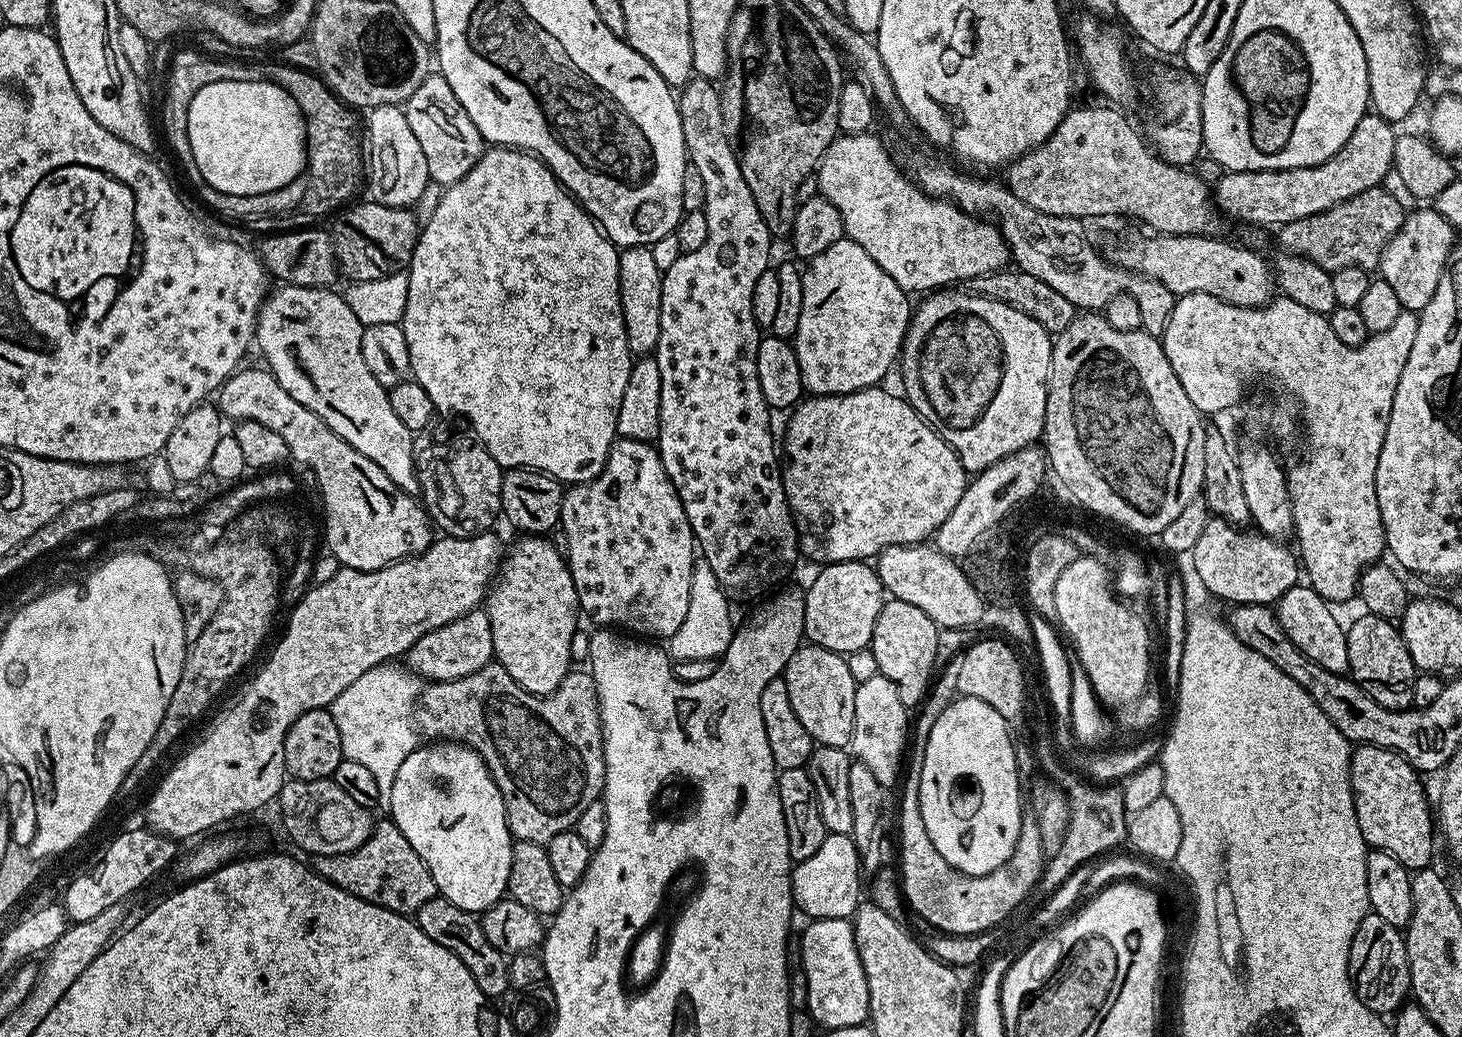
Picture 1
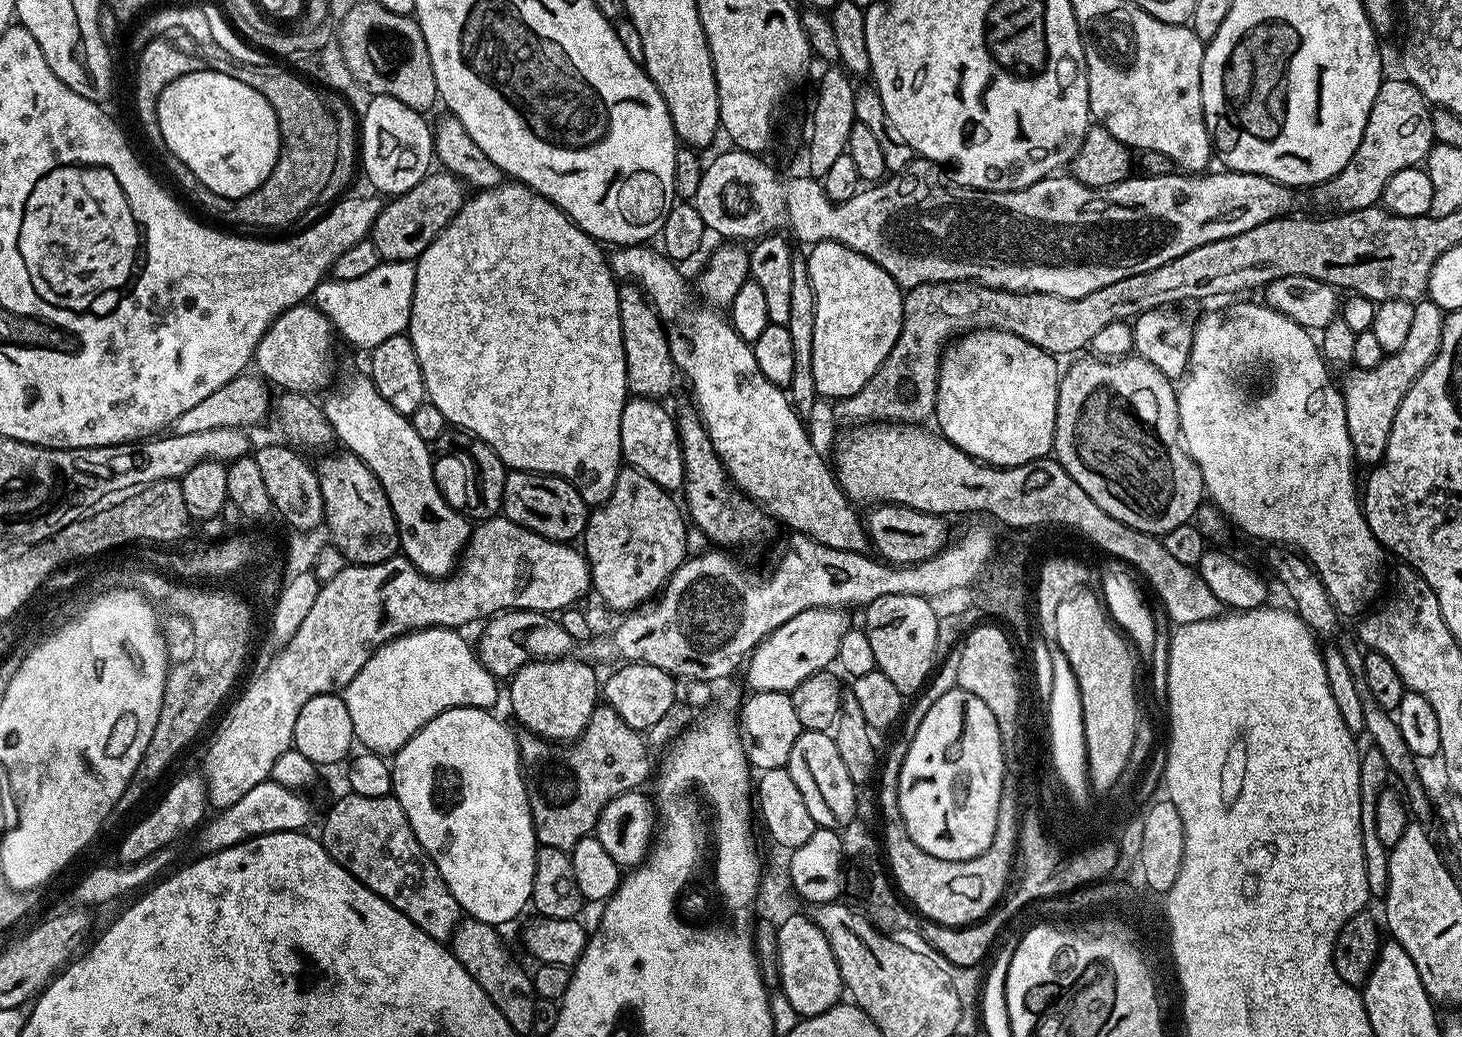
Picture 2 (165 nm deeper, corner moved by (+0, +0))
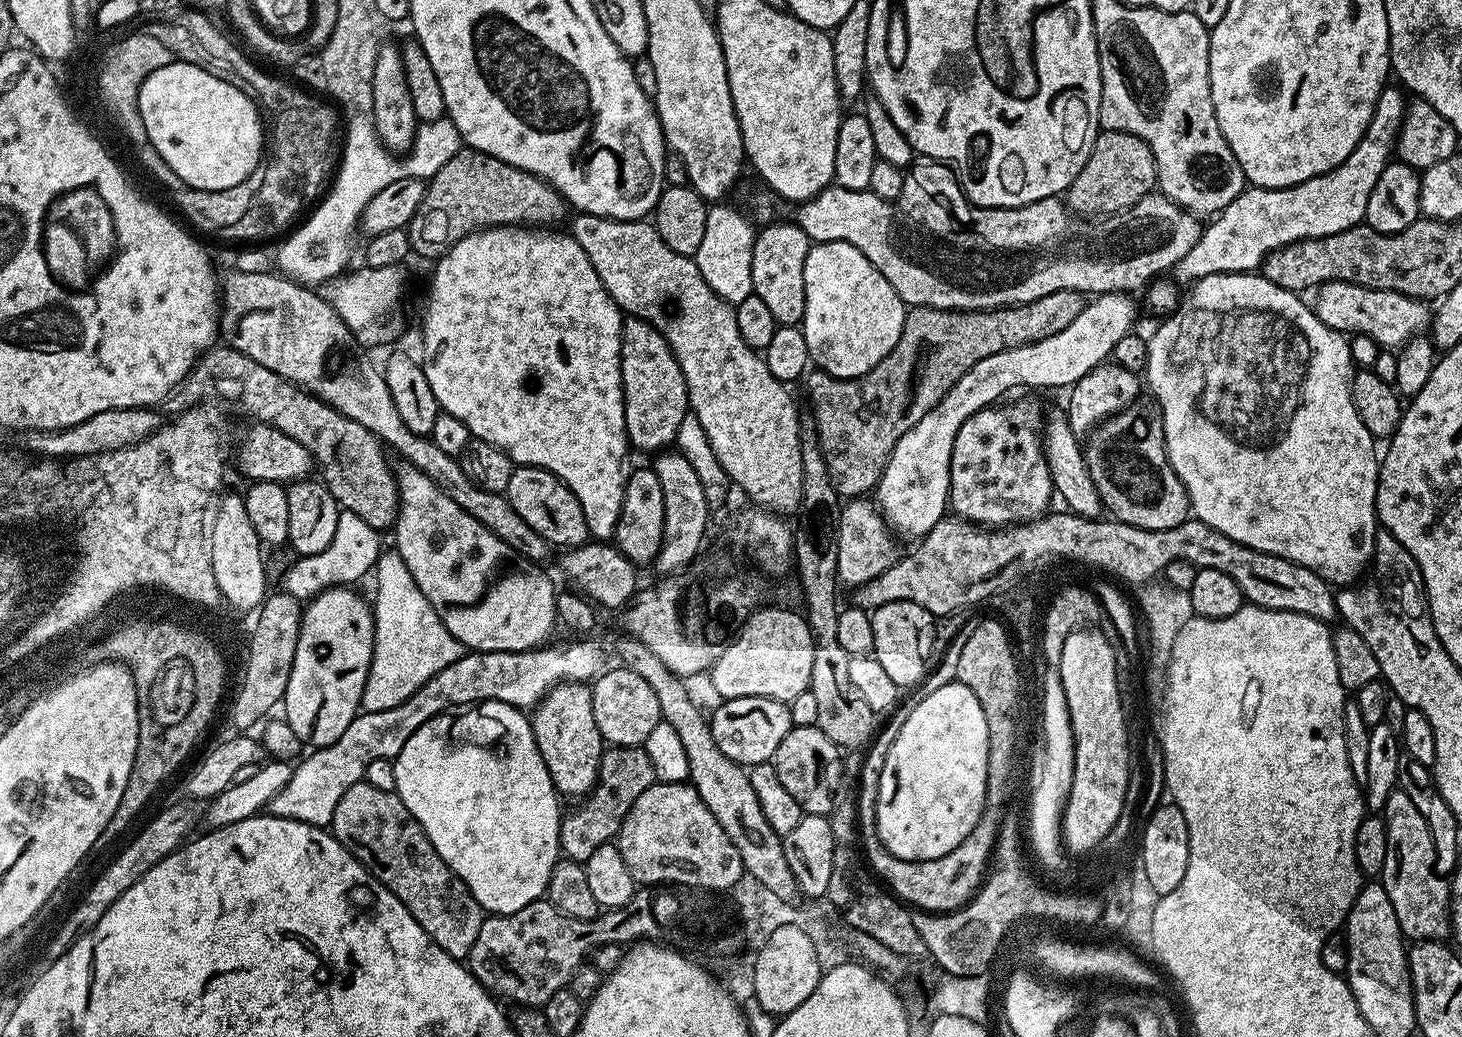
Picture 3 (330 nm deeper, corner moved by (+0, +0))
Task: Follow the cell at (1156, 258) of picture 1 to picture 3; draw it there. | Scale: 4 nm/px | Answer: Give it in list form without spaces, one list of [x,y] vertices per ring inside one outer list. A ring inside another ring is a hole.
[[[1328,280],[1315,289],[1317,318],[1336,332],[1368,335],[1384,350],[1399,350],[1404,343],[1427,333],[1434,319],[1433,309],[1427,300],[1415,300],[1412,296],[1387,292],[1384,288],[1363,288],[1360,284]]]

